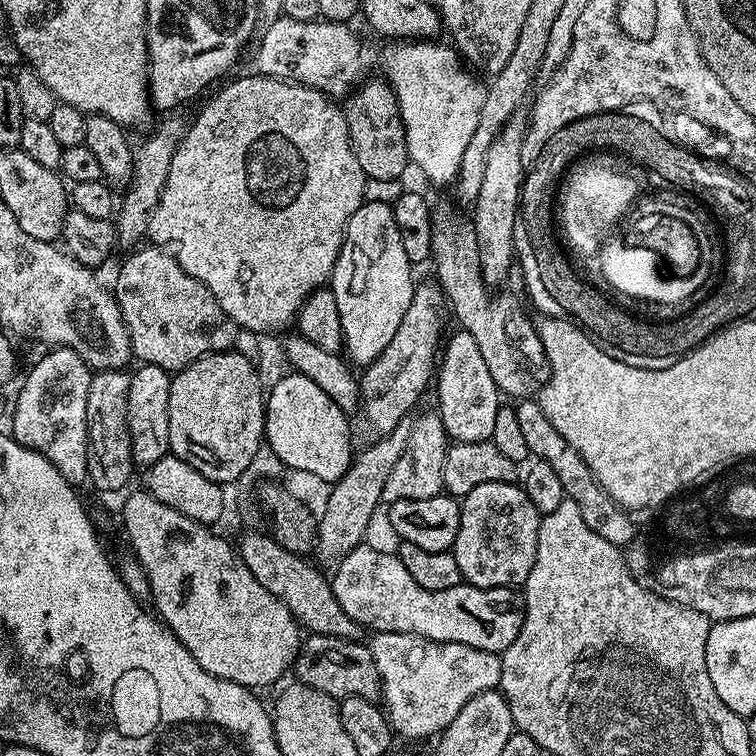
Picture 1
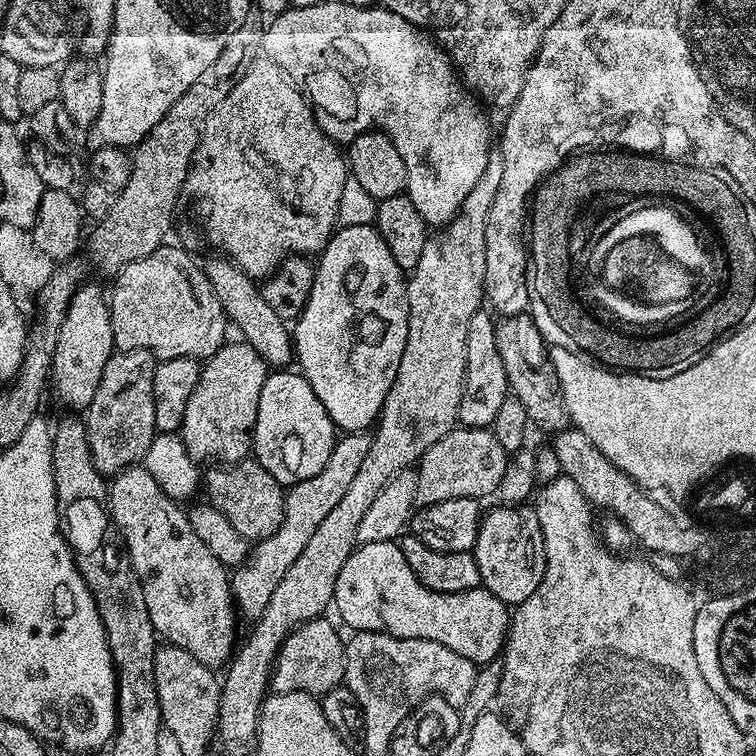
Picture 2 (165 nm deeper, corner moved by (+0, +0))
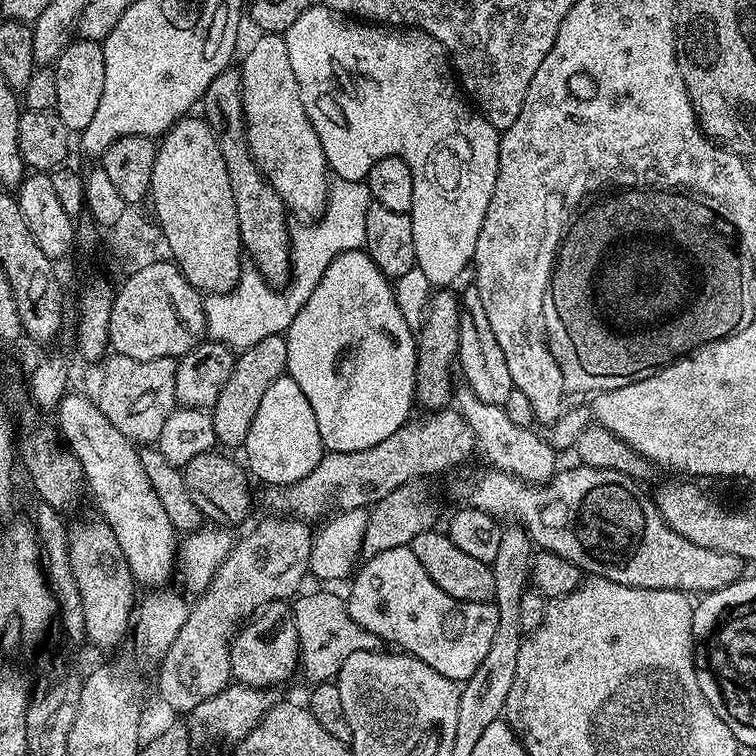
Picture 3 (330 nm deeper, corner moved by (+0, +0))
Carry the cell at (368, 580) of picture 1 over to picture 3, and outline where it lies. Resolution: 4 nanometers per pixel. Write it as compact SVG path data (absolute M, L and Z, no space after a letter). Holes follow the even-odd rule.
M411 547L382 550L367 557L355 569L351 584L352 589L346 592L350 618L354 618L359 628L374 634L385 645L395 646L409 656L418 657L422 662L426 662L426 666L438 670L438 674L457 682L467 682L474 670L482 666L482 658L486 658L486 650L490 650L490 642L494 642L494 634L500 625L495 603L462 602L458 598L450 598L450 594L434 586L430 574L426 574L423 569L422 562L414 558Z

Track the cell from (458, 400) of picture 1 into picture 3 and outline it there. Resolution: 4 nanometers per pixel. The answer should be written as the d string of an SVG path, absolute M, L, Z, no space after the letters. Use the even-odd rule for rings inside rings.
M468 286L460 301L460 337L458 338L458 366L464 370L463 383L482 402L490 402L503 406L513 390L510 369L506 367L506 357L502 354L502 346L498 346L498 338L494 338L494 330L490 330L490 321L486 319L486 309L482 306L482 294L474 286Z

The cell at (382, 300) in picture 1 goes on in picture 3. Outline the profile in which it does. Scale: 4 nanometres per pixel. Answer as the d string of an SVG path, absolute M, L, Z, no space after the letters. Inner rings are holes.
M359 248L343 252L326 266L322 282L314 286L310 298L290 322L284 341L287 375L298 382L314 409L325 452L357 452L378 446L378 442L386 442L390 434L409 423L416 404L418 340L406 318L402 318L402 310L398 310L393 281L378 270L367 252Z

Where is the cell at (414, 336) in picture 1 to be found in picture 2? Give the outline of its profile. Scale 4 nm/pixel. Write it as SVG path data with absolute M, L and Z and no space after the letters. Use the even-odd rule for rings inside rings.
M367 431L341 435L326 466L322 466L322 470L318 470L314 478L306 478L287 489L282 526L278 526L278 530L274 530L274 534L270 534L266 539L255 541L247 560L231 573L232 598L241 617L249 616L249 621L252 622L260 619L266 610L266 602L270 602L270 598L274 595L278 582L282 582L286 570L294 566L294 561L298 558L298 554L302 554L306 542L310 542L314 530L318 530L318 525L324 521L326 514L330 514L330 510L334 510L334 506L342 502L346 489L350 486L350 482L354 482L362 461L370 450L371 441L372 436Z

